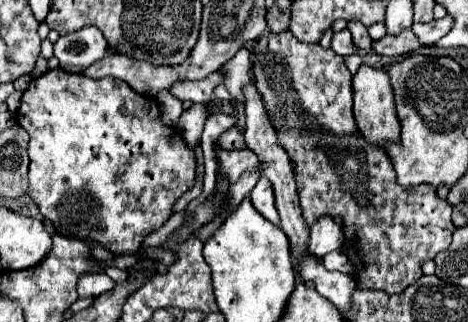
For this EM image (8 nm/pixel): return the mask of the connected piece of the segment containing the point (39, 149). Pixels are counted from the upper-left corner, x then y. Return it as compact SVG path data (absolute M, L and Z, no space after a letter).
M59 67L51 69L51 71L43 73L41 77L33 79L29 83L29 87L23 91L21 107L17 109L17 123L21 127L25 127L27 133L31 135L31 141L29 141L29 159L31 159L31 165L29 165L29 195L39 205L39 211L43 213L43 217L49 223L53 223L57 229L71 227L71 229L75 229L75 233L79 237L97 241L97 243L101 243L103 247L107 247L109 251L113 251L117 255L121 255L121 253L135 253L139 249L139 245L143 243L143 239L151 231L159 229L169 219L173 203L187 189L191 189L193 183L195 183L195 153L193 153L193 149L183 141L183 137L177 133L175 127L167 127L161 121L159 105L153 99L141 97L129 85L125 85L125 81L121 81L121 79L115 79L115 77L89 79L89 77L83 77L83 75L67 73L67 71L59 69Z

